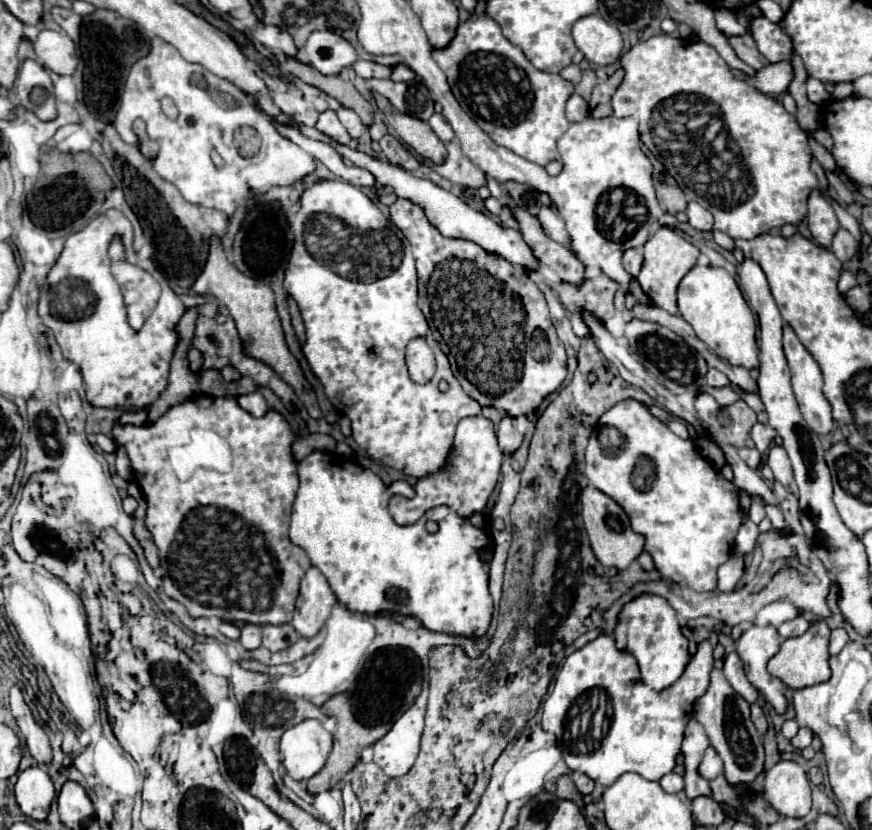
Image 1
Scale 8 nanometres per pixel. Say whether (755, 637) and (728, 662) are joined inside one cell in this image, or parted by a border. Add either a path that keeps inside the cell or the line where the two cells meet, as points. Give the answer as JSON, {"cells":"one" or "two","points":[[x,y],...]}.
{"cells":"two","points":[[737,653],[737,655],[741,658],[745,670],[745,675],[748,677],[750,684],[753,684],[753,687],[759,690],[760,695]]}

